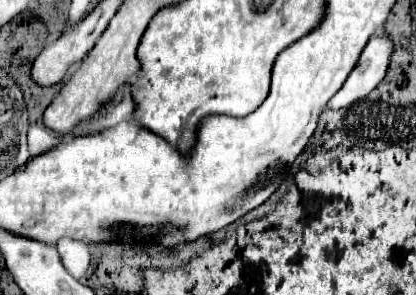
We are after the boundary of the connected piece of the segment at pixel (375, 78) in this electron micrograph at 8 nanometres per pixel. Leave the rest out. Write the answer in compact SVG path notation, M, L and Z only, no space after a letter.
M382 30L376 32L362 50L360 60L346 78L344 86L332 96L326 108L340 110L356 100L366 98L382 82L390 64L390 54L392 54L392 42L384 36Z

